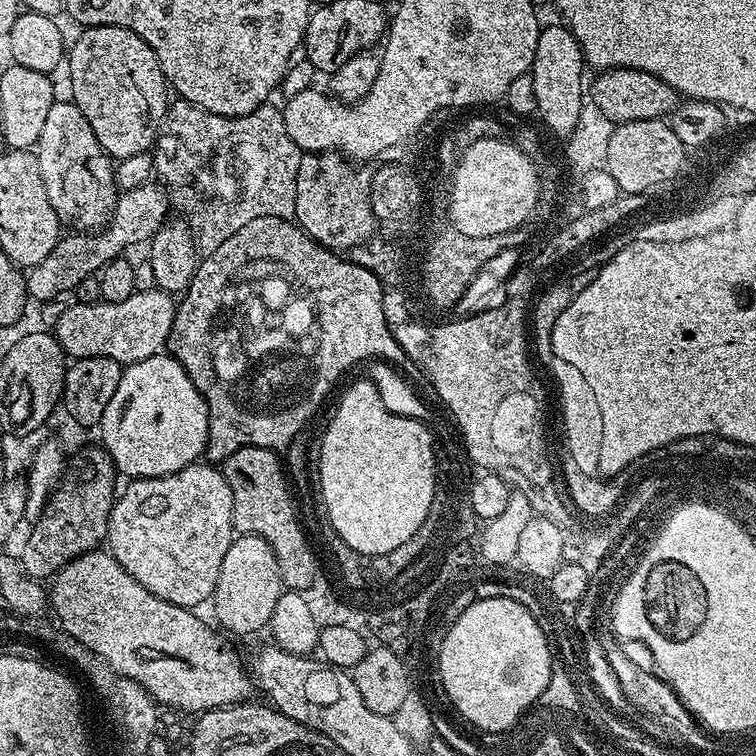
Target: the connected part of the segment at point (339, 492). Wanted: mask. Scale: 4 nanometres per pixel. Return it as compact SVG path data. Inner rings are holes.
M361 378L361 380L354 381L353 384L345 390L344 397L341 398L340 405L337 406L336 413L333 414L332 421L329 422L328 429L325 430L324 436L322 432L322 439L318 444L318 484L320 480L320 496L322 499L324 499L322 500L322 507L328 512L329 520L333 524L334 530L336 530L342 539L344 539L346 543L352 547L353 551L359 552L364 558L386 554L387 551L397 549L397 544L399 544L401 540L404 540L409 533L412 533L412 529L416 528L416 525L420 523L421 517L424 516L425 508L428 508L428 500L432 493L432 456L429 449L433 446L434 438L432 438L431 432L426 427L428 426L423 420L415 420L414 418L410 417L400 417L398 414L391 413L390 410L388 410L386 406L382 404L382 399L379 398L378 390L371 383L371 381L367 378Z

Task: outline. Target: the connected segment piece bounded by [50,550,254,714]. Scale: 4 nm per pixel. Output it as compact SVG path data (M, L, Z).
M97 550L74 558L56 573L50 585L50 608L56 611L55 623L98 654L118 675L132 679L144 688L156 703L165 708L180 714L199 714L210 708L245 703L251 697L248 695L254 692L254 681L245 661L243 664L239 654L224 644L225 637L215 627L212 629L206 621L199 620L195 611L174 606L174 602L150 594L146 586L134 582L134 578L118 566L111 552Z

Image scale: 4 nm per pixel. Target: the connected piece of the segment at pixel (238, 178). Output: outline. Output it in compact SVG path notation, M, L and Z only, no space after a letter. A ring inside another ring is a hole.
M176 98L169 103L154 145L154 172L168 194L171 207L185 216L181 217L192 229L201 253L216 250L246 222L254 222L254 218L296 219L294 194L302 153L294 138L286 134L284 113L274 104L264 104L245 116L223 116L202 110L202 106L194 106L188 100Z

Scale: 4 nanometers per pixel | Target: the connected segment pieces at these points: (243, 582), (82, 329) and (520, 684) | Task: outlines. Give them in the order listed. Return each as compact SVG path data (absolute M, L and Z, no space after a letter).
M242 534L233 539L222 560L222 570L218 570L216 591L212 593L210 604L216 607L216 616L221 624L219 627L225 633L248 636L251 632L268 628L281 591L280 571L272 547L260 536Z
M159 290L137 291L130 298L113 304L72 302L58 318L54 335L65 357L72 360L101 356L122 366L137 364L165 351L172 334L171 323L175 320L176 308L177 301L169 293Z
M501 594L485 600L476 599L449 626L440 650L440 681L452 707L474 727L503 733L520 715L529 711L531 703L550 682L554 667L553 650L535 621L533 609L524 605L527 603L511 598L511 595Z

